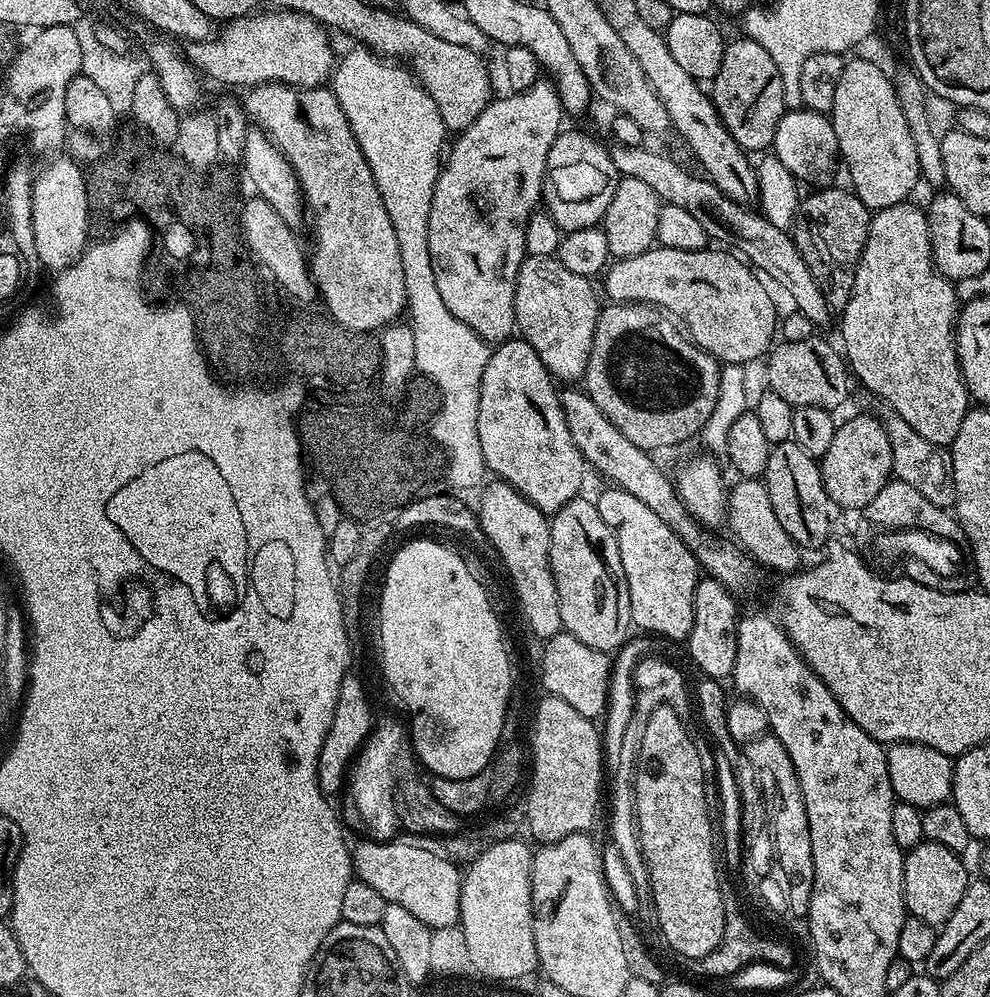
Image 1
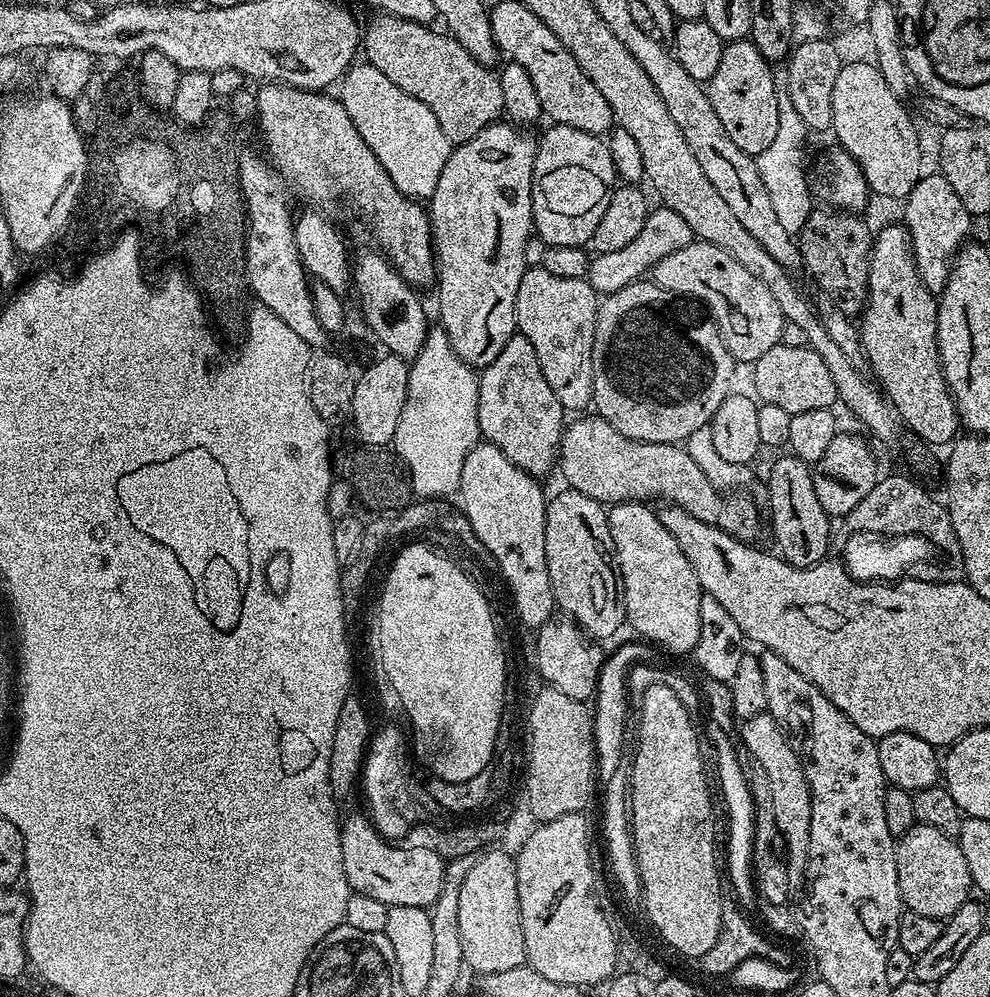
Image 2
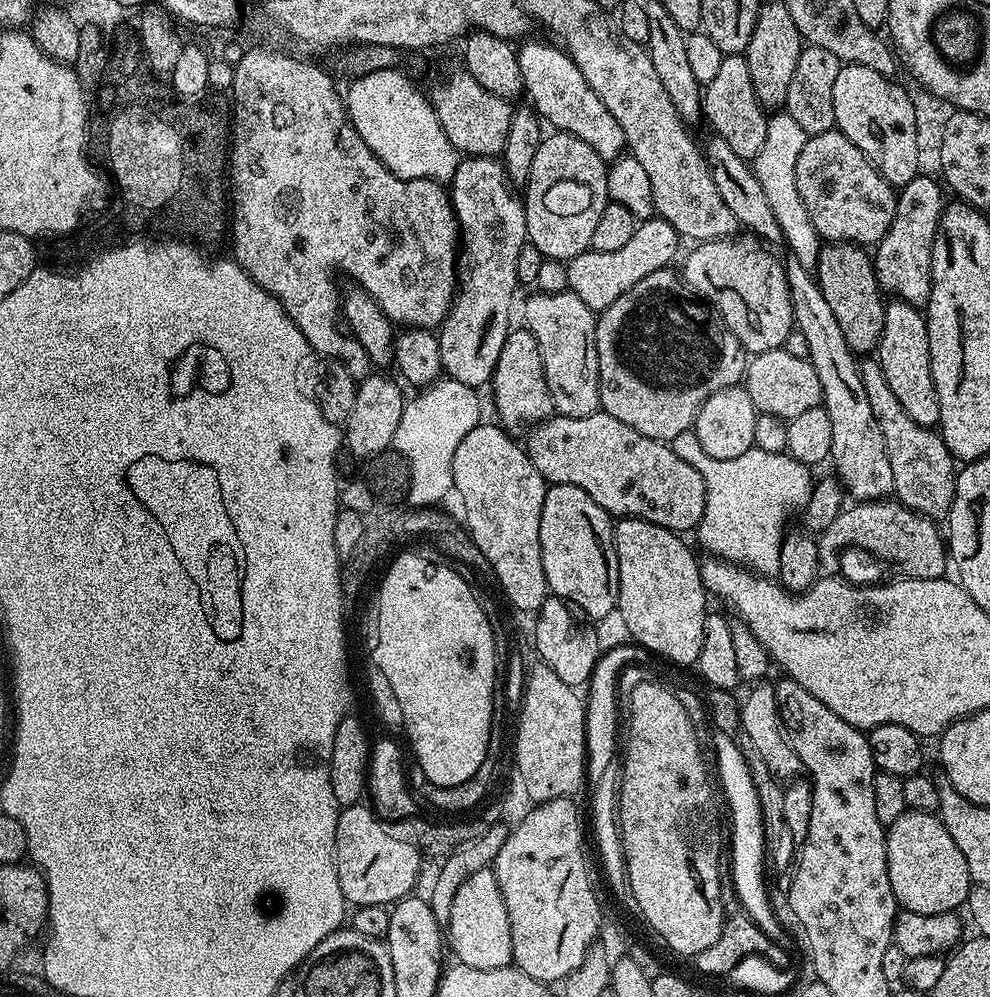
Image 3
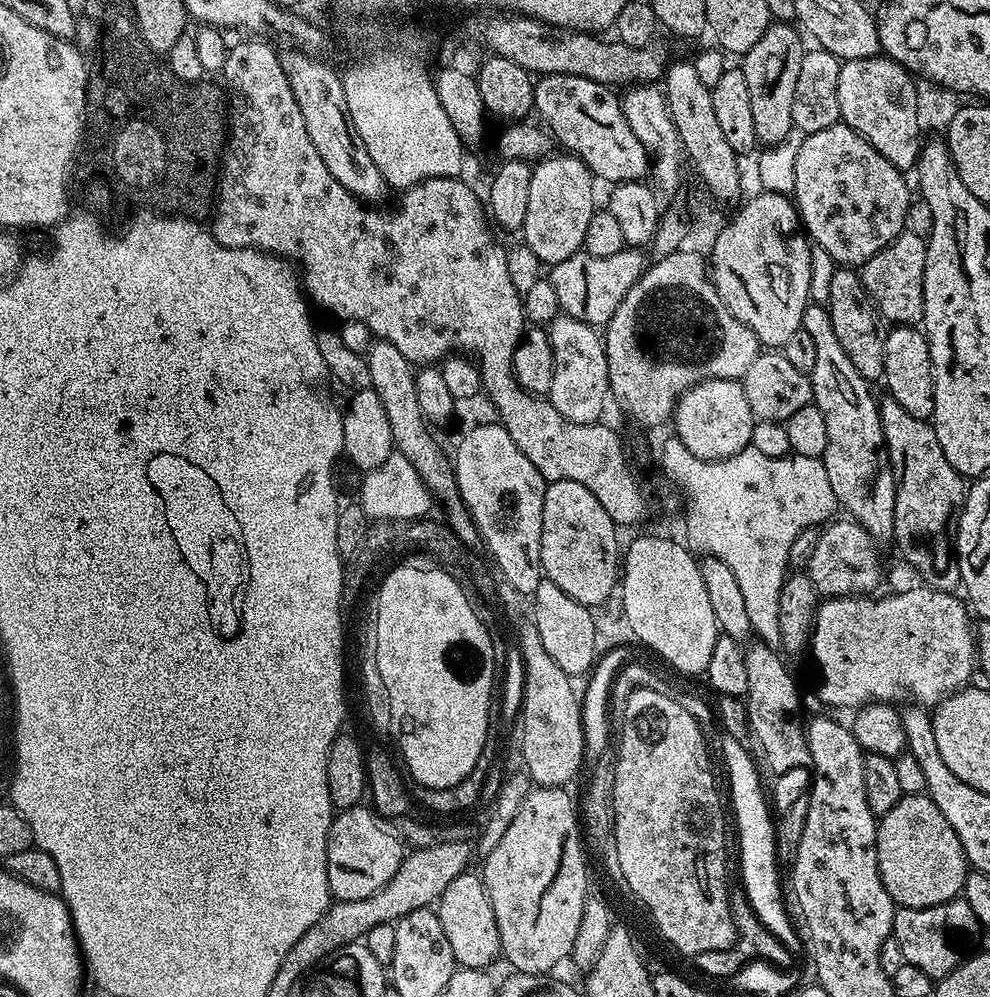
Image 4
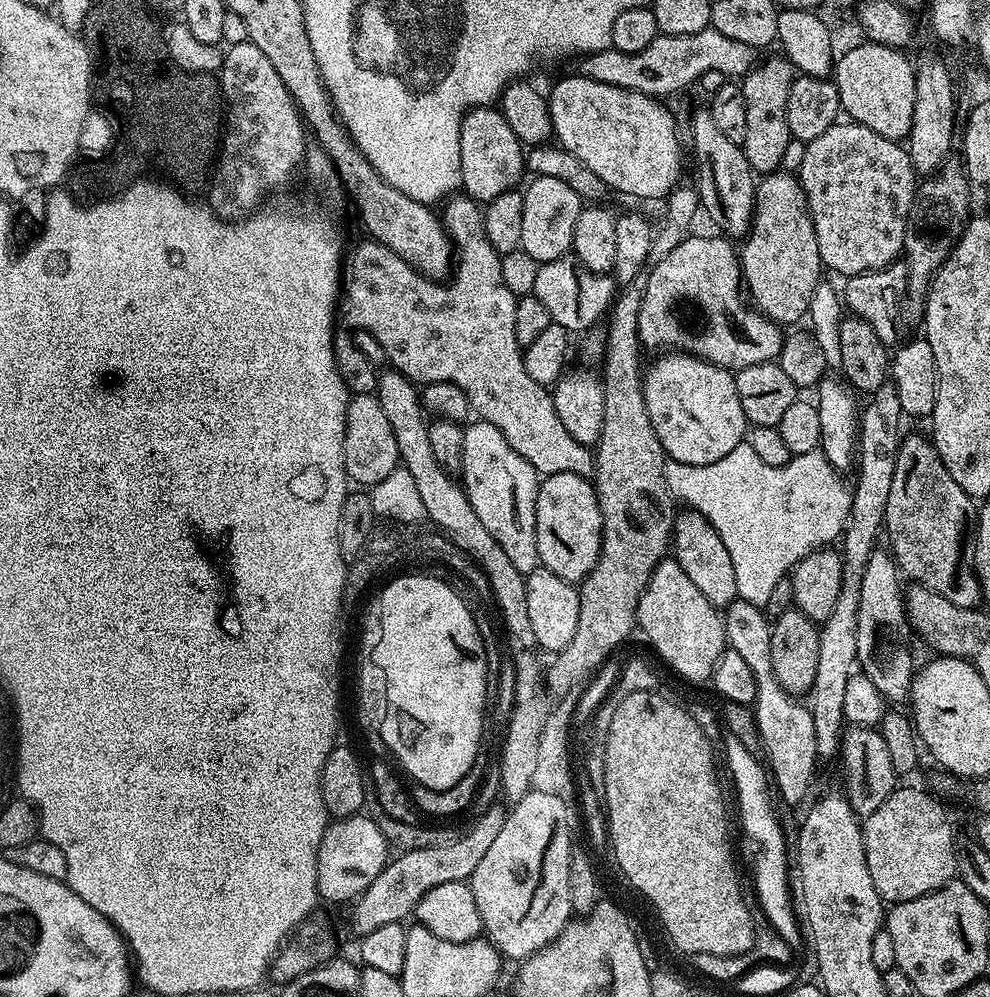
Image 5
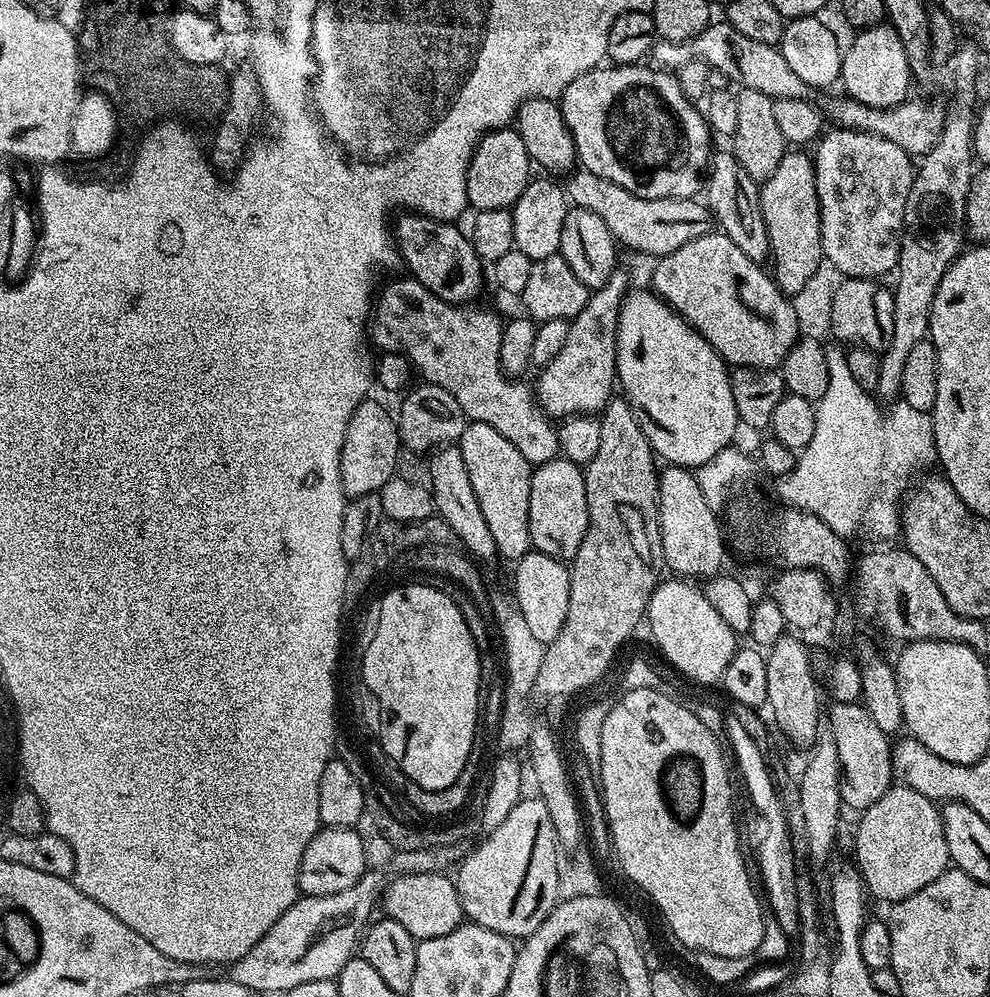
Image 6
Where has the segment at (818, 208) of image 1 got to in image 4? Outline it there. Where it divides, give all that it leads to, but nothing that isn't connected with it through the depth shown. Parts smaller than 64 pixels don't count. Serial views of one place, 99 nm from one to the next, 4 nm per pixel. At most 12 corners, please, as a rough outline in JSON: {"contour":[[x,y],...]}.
{"contour":[[837,267],[827,310],[854,370],[883,381],[886,328],[859,271]]}

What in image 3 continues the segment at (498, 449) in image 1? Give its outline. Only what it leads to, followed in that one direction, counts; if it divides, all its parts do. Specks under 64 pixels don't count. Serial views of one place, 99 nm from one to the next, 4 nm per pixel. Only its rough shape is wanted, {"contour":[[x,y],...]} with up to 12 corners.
{"contour":[[527,328],[502,342],[490,389],[499,423],[553,415],[544,359]]}

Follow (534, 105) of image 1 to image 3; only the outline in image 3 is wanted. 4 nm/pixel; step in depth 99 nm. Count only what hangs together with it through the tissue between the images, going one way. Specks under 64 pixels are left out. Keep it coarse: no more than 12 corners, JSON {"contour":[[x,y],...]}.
{"contour":[[503,163],[450,181],[458,287],[438,329],[444,372],[496,368],[528,238]]}

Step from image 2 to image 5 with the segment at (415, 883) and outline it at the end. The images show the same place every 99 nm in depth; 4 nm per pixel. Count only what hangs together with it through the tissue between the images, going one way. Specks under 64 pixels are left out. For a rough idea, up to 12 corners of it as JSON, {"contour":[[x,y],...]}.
{"contour":[[375,820],[329,823],[318,850],[321,901],[355,901],[390,859]]}

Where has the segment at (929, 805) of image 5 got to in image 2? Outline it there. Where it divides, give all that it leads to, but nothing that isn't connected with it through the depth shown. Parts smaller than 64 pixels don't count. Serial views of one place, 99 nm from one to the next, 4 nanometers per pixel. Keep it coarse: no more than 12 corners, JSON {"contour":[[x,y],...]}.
{"contour":[[916,824],[896,840],[901,905],[947,921],[974,892],[959,843]]}

